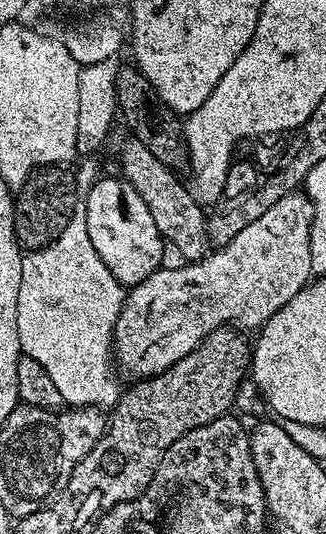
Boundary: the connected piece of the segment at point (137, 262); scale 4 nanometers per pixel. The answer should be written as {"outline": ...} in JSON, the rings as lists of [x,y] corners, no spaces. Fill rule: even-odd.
{"outline":[[[123,177],[116,179],[97,178],[88,191],[88,200],[83,200],[82,209],[86,213],[86,230],[98,257],[106,263],[106,269],[116,280],[131,289],[146,281],[150,273],[159,271],[165,262],[166,242],[160,235],[145,201]]]}

